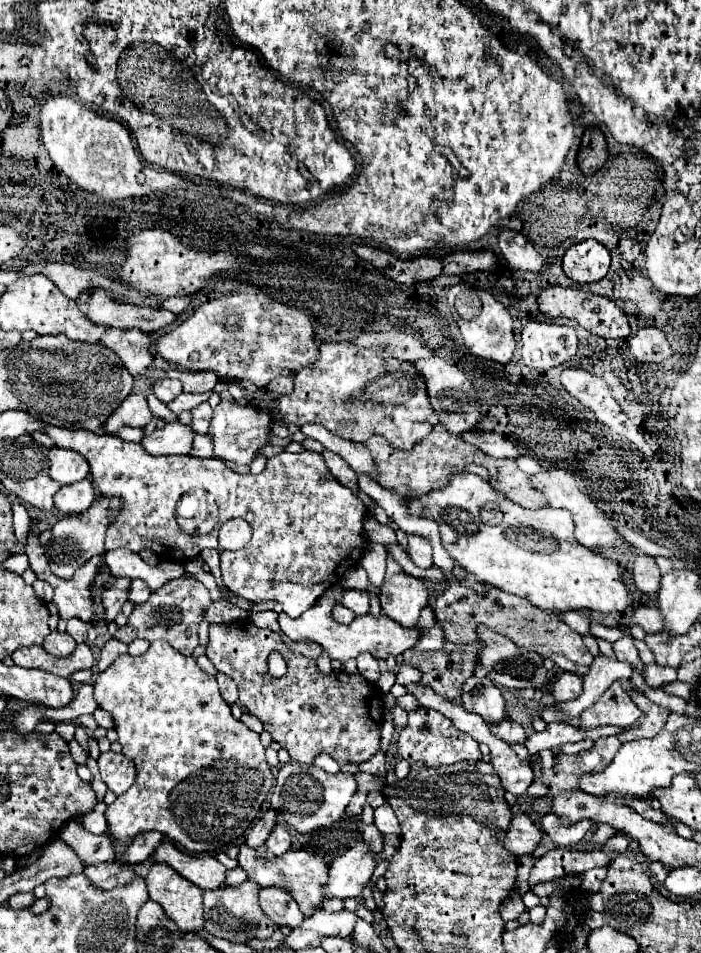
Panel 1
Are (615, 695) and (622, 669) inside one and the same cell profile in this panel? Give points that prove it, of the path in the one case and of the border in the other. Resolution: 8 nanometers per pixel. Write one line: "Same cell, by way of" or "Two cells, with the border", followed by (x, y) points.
Two cells, with the border (579, 717), (586, 708), (593, 706), (594, 702), (597, 702), (598, 698), (601, 698), (602, 694), (614, 682), (620, 681)

